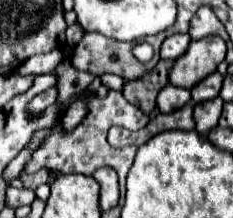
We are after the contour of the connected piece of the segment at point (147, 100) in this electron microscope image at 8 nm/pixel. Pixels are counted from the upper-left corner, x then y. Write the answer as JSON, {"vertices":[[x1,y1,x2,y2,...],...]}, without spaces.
{"vertices":[[159,60,157,66,151,72,147,72,147,76,125,82,123,96,131,104,139,104,145,114,151,114,151,110,155,108,155,98,159,90,169,82,171,66,173,66,173,60]]}

